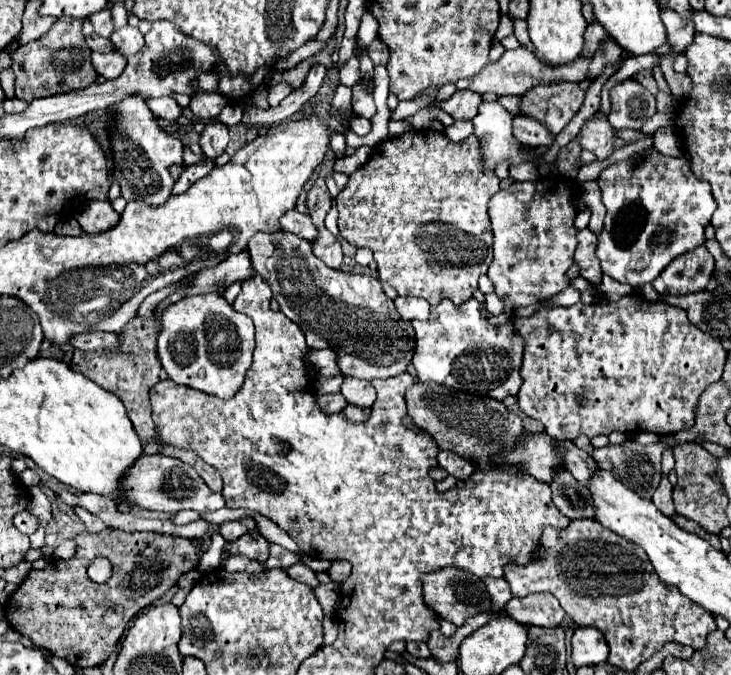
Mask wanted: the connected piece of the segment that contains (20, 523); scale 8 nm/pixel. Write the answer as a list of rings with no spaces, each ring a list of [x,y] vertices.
[[[27,510],[15,514],[13,520],[15,520],[15,528],[17,528],[19,532],[27,534],[27,536],[31,536],[31,534],[37,530],[37,520],[35,520],[35,516],[31,516]]]

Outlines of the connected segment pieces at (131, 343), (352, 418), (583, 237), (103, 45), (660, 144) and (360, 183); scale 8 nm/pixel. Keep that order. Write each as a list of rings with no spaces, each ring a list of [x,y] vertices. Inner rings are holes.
[[[131,318],[127,326],[123,328],[121,336],[121,348],[119,350],[97,350],[97,352],[83,352],[75,350],[71,368],[87,374],[93,382],[97,382],[101,388],[111,390],[121,398],[121,402],[127,408],[129,420],[133,422],[135,432],[139,432],[139,438],[143,442],[155,438],[155,424],[151,420],[151,404],[149,404],[149,390],[159,382],[159,370],[161,364],[157,360],[157,334],[159,326],[155,324],[153,318],[141,320],[141,318]]]
[[[349,404],[349,406],[343,408],[343,416],[345,416],[349,422],[363,422],[363,420],[367,420],[367,416],[369,416],[369,408],[359,408],[359,406]]]
[[[583,228],[577,232],[577,250],[575,250],[575,262],[581,266],[581,276],[591,280],[595,286],[601,280],[601,268],[599,260],[595,256],[595,246],[597,246],[597,236],[589,230]]]
[[[97,34],[87,36],[85,42],[87,42],[87,46],[89,46],[93,52],[109,52],[109,50],[111,50],[111,42],[105,40],[105,38],[101,38],[101,36],[97,36]]]
[[[659,128],[653,134],[653,146],[667,156],[683,156],[683,148],[677,140],[677,132],[675,128]]]
[[[421,130],[415,136],[405,134],[403,138],[383,140],[373,148],[369,162],[349,176],[347,186],[337,196],[339,236],[355,246],[369,246],[375,254],[379,280],[391,284],[399,296],[425,298],[431,306],[437,306],[443,298],[449,298],[455,304],[469,300],[477,288],[479,276],[487,274],[493,260],[493,232],[487,206],[499,192],[499,178],[493,170],[481,170],[479,158],[479,140],[475,136],[455,144],[441,132]],[[449,240],[457,242],[455,250],[459,250],[459,256],[469,252],[469,258],[445,258],[443,262],[437,262],[433,254],[439,248],[445,246],[445,252],[451,252],[451,248],[447,248]]]

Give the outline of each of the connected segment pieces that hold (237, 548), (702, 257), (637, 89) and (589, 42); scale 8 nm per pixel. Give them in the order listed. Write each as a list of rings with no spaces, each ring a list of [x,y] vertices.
[[[251,530],[251,532],[243,534],[239,540],[231,542],[229,552],[243,554],[243,556],[257,560],[257,562],[265,562],[269,556],[269,542],[259,534],[259,530]]]
[[[705,245],[675,258],[651,284],[659,294],[681,296],[706,289],[715,268],[715,259]]]
[[[625,80],[611,88],[609,124],[613,128],[639,130],[655,112],[655,96],[651,96],[639,82]]]
[[[593,22],[587,26],[585,30],[585,48],[583,48],[583,56],[591,56],[595,54],[595,50],[599,48],[599,42],[607,38],[607,32],[603,30],[603,26],[599,26],[599,22]]]

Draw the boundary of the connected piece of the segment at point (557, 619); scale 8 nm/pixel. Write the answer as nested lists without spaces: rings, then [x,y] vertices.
[[[539,592],[533,596],[529,594],[525,598],[511,598],[505,610],[513,620],[543,628],[559,626],[565,616],[563,608],[559,606],[559,600],[549,592]]]

